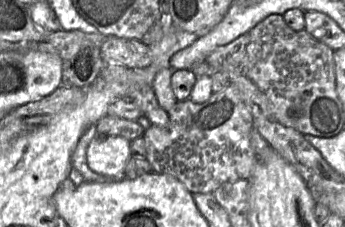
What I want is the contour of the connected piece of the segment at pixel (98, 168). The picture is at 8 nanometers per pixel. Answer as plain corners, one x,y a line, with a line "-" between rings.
97,135
86,150
89,168
107,178
121,178
131,158
131,141
121,136

